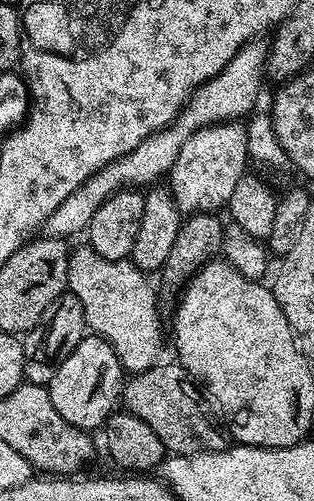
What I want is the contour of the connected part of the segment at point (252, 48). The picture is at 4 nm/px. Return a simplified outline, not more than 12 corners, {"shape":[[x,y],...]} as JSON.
{"shape":[[268,46],[241,47],[174,125],[93,174],[46,232],[71,239],[119,190],[166,178],[185,139],[255,109]]}

